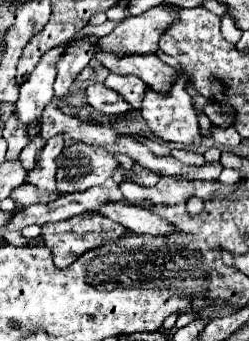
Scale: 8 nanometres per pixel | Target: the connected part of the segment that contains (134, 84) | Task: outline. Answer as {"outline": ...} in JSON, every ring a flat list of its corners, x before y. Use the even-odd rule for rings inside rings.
{"outline":[[109,73,109,77,105,79,105,85,113,91,117,91,119,95,123,95,123,99,127,103,131,103,137,111,139,111,139,105,143,101,143,95,147,91,147,85,135,77,135,75,115,75,115,73]]}

